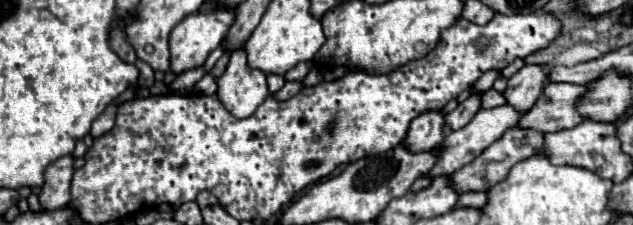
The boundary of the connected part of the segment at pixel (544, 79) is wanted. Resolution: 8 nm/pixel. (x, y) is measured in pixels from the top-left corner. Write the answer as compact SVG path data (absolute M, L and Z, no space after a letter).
M524 65L516 75L508 79L504 97L510 105L516 105L516 109L528 111L540 99L548 83L550 77L542 65Z

